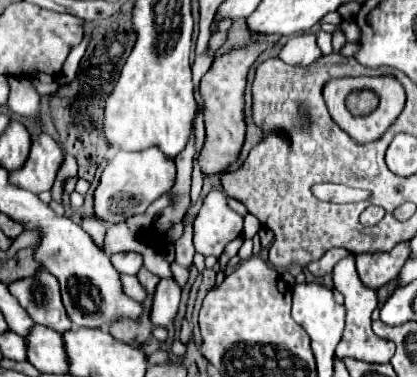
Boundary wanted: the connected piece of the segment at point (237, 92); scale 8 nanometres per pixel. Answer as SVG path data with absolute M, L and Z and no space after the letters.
M253 34L253 46L239 52L229 52L227 56L213 62L209 72L201 78L201 94L205 100L205 128L207 138L205 146L201 150L199 162L201 170L205 174L221 174L229 170L229 164L237 160L243 138L245 138L245 120L243 120L243 92L245 92L245 78L249 72L249 66L255 62L259 52L273 46L273 42L279 36L259 36Z

